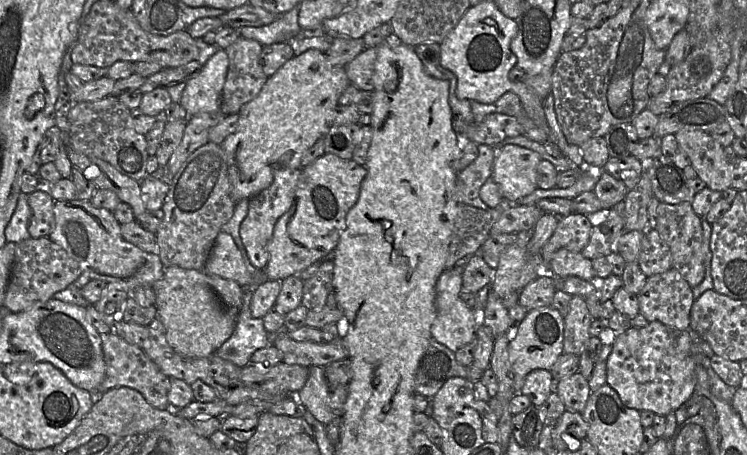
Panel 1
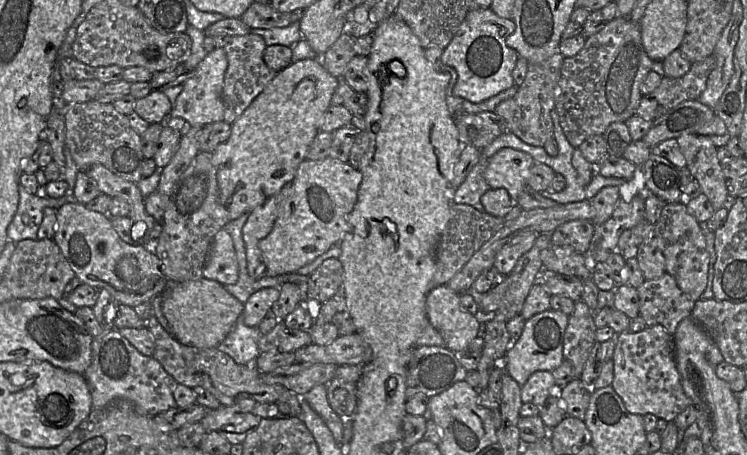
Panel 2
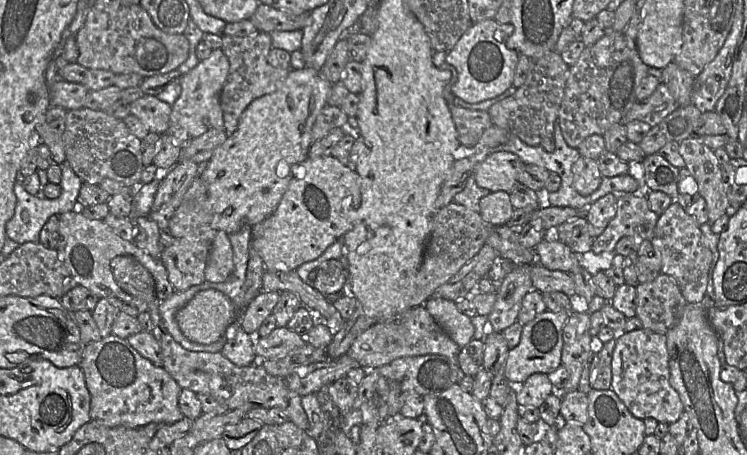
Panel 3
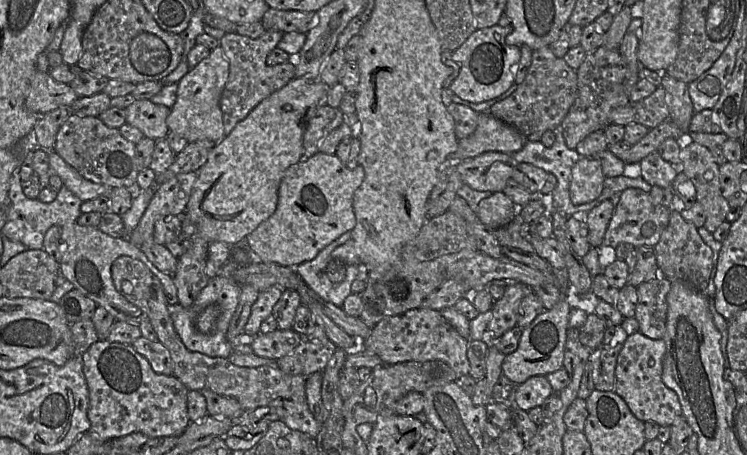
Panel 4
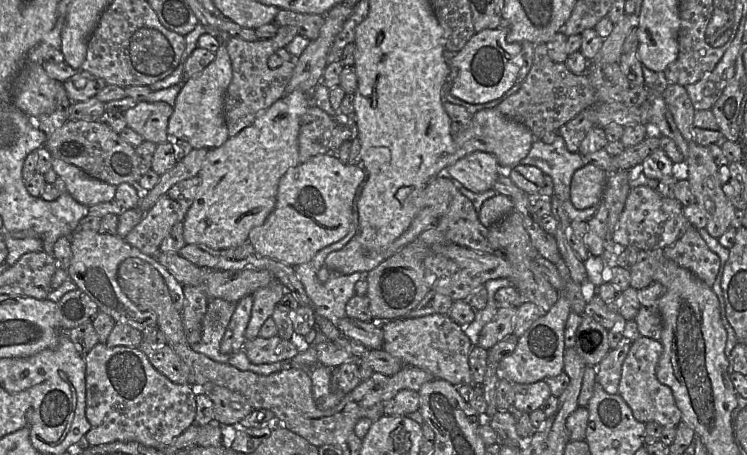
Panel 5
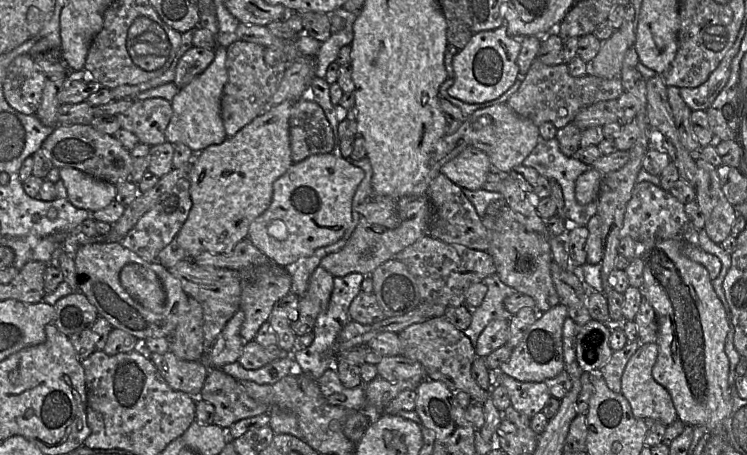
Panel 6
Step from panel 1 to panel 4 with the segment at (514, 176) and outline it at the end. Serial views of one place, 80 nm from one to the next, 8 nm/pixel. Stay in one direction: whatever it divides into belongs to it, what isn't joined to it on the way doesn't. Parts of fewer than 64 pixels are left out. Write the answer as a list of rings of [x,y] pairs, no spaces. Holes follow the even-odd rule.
[[[497,151],[461,160],[457,170],[464,184],[477,191],[503,192],[518,165],[509,154]]]

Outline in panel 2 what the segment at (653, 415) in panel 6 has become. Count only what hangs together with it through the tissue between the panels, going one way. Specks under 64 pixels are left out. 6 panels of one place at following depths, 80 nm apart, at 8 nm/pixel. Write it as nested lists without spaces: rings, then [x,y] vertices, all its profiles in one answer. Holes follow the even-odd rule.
[[[647,326],[639,332],[628,330],[620,333],[613,362],[614,377],[611,386],[630,413],[641,416],[653,414],[659,419],[674,422],[677,415],[691,405],[676,367],[673,335],[663,326]]]

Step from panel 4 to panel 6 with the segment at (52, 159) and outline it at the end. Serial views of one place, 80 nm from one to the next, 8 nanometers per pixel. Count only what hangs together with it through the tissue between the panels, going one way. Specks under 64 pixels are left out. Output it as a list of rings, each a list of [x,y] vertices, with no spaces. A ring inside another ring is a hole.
[[[60,168],[67,199],[79,209],[95,212],[107,207],[116,196],[116,186],[95,179],[75,168]]]

